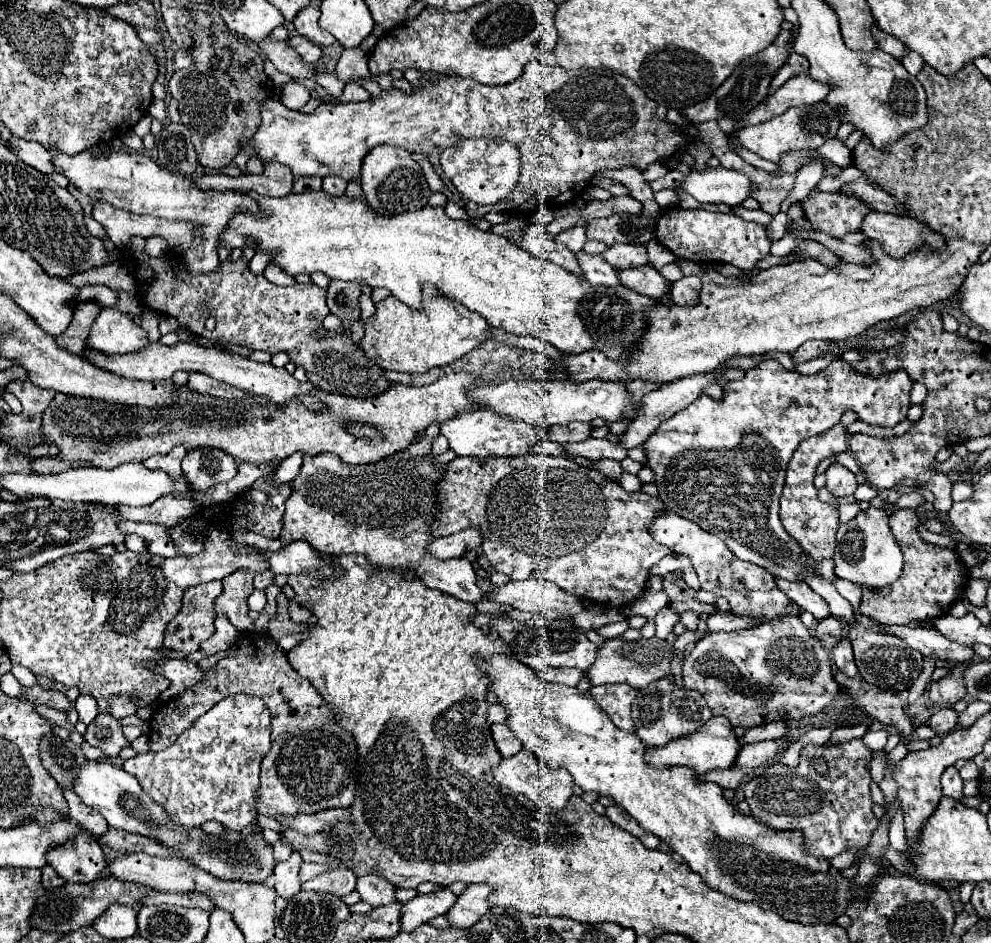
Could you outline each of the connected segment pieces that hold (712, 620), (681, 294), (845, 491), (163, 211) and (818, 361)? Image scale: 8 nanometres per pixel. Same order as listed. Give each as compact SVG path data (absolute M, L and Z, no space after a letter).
M716 612L706 620L706 634L720 632L720 630L740 630L740 628L750 628L756 624L758 622L752 622L750 618L740 618L730 612Z
M684 276L672 284L670 294L676 304L694 304L694 300L698 300L698 288L700 276Z
M832 464L828 470L826 470L826 488L838 496L838 498L844 498L844 496L852 496L854 490L856 490L858 482L856 482L856 476L844 468L842 464Z
M54 146L48 148L52 156L52 164L58 168L64 178L76 186L82 194L94 198L94 200L104 200L120 210L132 212L132 214L148 214L156 218L166 218L166 220L196 220L204 228L198 232L194 244L192 244L192 254L184 254L184 264L186 270L192 276L198 274L212 274L220 270L220 260L218 260L218 234L222 228L226 228L230 216L240 210L250 210L256 212L256 202L250 200L244 194L238 192L202 192L196 190L192 184L192 178L188 176L178 176L168 172L166 168L160 168L154 164L148 156L136 154L136 152L100 152L100 150L86 150L74 156L68 156Z
M828 352L828 354L824 354L824 356L818 356L818 358L812 358L812 360L804 362L804 364L798 364L796 370L802 372L802 374L816 374L816 372L824 370L832 360L838 360L838 356L834 356L834 354Z

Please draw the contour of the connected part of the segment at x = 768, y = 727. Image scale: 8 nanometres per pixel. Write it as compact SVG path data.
M770 722L770 724L762 724L762 726L746 730L746 734L740 740L742 740L742 744L762 742L762 740L778 740L786 732L788 732L788 726L784 722Z

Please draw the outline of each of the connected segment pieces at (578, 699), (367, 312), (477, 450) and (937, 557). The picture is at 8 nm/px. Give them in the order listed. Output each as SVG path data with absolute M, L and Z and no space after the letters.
M492 656L490 660L480 662L482 670L490 676L490 690L498 696L500 702L506 702L510 718L506 724L518 736L518 740L536 754L536 758L548 768L566 768L574 776L574 784L584 792L596 792L598 796L610 796L618 806L622 806L646 832L652 832L664 840L674 852L678 852L690 870L702 876L702 880L740 902L754 902L764 910L776 912L778 916L800 922L800 924L834 924L854 900L868 900L874 892L878 878L890 874L890 866L880 864L876 876L866 884L856 886L854 878L846 878L842 870L834 868L830 860L816 858L806 852L802 832L774 830L768 824L762 824L758 818L742 814L730 800L724 798L724 792L718 784L700 780L698 774L686 766L668 766L656 768L646 762L646 746L638 740L634 732L624 732L612 724L592 696L570 688L564 684L546 684L540 680L532 668L520 664L514 658Z
M362 284L362 318L360 318L362 324L366 324L374 316L374 312L376 312L376 306L374 306L374 302L370 298L370 292L372 290Z
M480 408L474 412L464 412L462 416L448 420L446 424L440 424L440 432L448 438L450 448L456 452L456 456L474 456L478 460L486 460L490 456L518 458L518 456L532 454L532 448L538 442L542 442L542 436L546 430L540 426L534 426L534 424L524 424L522 420L498 416L496 412L492 412L488 408Z
M896 510L896 512L890 514L890 528L892 528L902 552L904 552L904 570L902 570L900 578L894 580L892 594L888 594L888 596L882 596L882 594L874 592L872 588L862 588L860 612L864 616L880 620L882 624L888 624L888 626L908 626L910 622L928 622L928 620L934 620L938 616L948 614L950 608L956 604L956 600L960 600L960 596L966 592L968 568L960 560L958 552L922 540L920 532L918 532L918 526L920 526L920 518L912 510Z

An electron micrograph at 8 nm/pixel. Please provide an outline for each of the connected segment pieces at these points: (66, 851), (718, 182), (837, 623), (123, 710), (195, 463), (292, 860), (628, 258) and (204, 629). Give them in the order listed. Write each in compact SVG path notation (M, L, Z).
M78 836L78 840L68 840L62 844L62 848L54 848L54 852L50 852L48 864L66 882L80 884L98 880L106 870L104 852L98 840L86 840L86 836Z
M724 166L694 172L680 186L698 202L710 204L742 204L756 190L754 182L744 172Z
M828 616L826 620L816 624L816 638L822 640L828 648L832 648L834 644L838 644L838 640L842 640L842 620L836 616Z
M114 700L114 704L110 704L110 714L114 714L116 718L126 718L132 716L140 706L130 704L130 700Z
M200 448L188 452L182 460L182 472L194 492L206 492L220 482L228 482L236 476L236 462L222 450Z
M292 852L288 860L276 864L276 868L274 868L274 890L278 892L278 896L290 898L290 896L296 896L300 892L300 878L298 878L300 864L302 864L302 858L296 852Z
M614 244L606 252L602 252L602 258L616 270L626 270L626 268L638 268L648 264L646 256L646 246L642 244Z
M220 580L198 584L184 592L178 616L166 626L168 649L189 654L197 651L200 642L204 642L214 634L212 604L220 592L222 592Z

